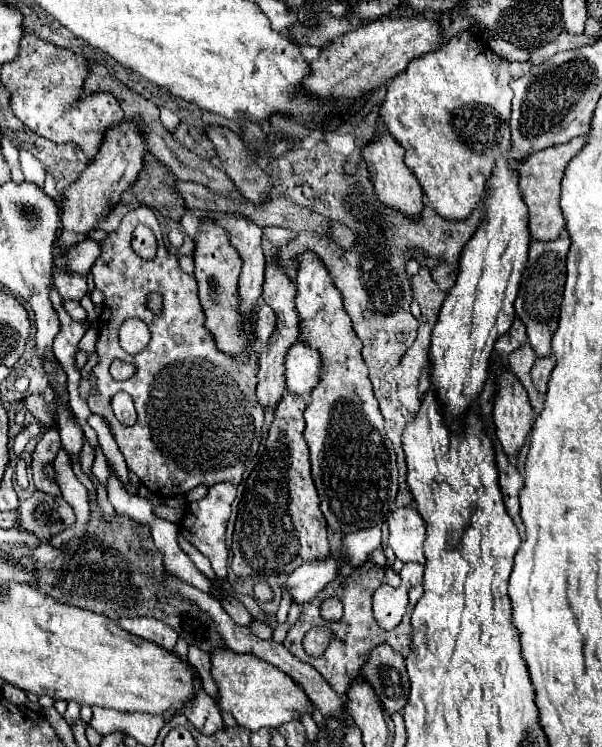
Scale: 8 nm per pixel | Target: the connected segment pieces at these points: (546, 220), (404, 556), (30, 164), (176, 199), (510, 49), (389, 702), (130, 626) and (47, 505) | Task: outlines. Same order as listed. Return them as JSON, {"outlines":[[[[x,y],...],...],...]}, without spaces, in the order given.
{"outlines":[[[[574,137],[562,145],[554,145],[548,149],[542,149],[530,157],[526,157],[522,163],[516,163],[514,167],[520,173],[520,189],[524,193],[524,201],[530,211],[530,233],[532,239],[538,241],[552,241],[564,235],[566,219],[560,209],[560,181],[564,175],[564,169],[568,161],[586,145],[586,137]]],[[[412,507],[394,509],[388,517],[390,523],[390,539],[388,545],[404,563],[420,563],[424,565],[424,539],[426,539],[426,523],[422,515]]],[[[20,151],[20,161],[22,161],[22,171],[26,175],[26,181],[36,185],[36,187],[43,190],[44,188],[44,169],[42,169],[42,163],[28,151]]],[[[152,163],[148,169],[142,169],[138,179],[132,183],[130,191],[136,195],[136,199],[156,209],[168,219],[180,221],[180,217],[188,211],[182,195],[174,191],[176,179],[168,173],[168,169],[160,167],[158,163]]],[[[491,38],[487,44],[489,49],[492,49],[494,53],[507,61],[524,62],[530,60],[530,52],[526,51],[526,49],[520,49],[515,45],[512,45],[509,41],[503,39],[495,40]]],[[[378,645],[370,653],[370,659],[360,673],[374,687],[380,703],[390,715],[404,709],[408,701],[410,681],[404,657],[400,653],[392,651],[388,645]]],[[[122,617],[118,619],[118,625],[124,631],[138,635],[146,641],[152,641],[164,649],[174,649],[178,639],[178,637],[172,637],[172,627],[168,627],[166,623],[154,617]]],[[[34,491],[18,507],[18,529],[36,535],[40,541],[48,541],[52,535],[76,523],[72,507],[62,497],[52,497],[42,491]]]]}

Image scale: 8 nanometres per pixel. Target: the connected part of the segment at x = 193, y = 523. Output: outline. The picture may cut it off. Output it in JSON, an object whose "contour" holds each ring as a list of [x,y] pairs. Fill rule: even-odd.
{"contour":[[[138,207],[138,209],[132,209],[130,213],[126,213],[120,227],[116,231],[108,233],[104,241],[100,241],[100,249],[102,249],[102,253],[96,259],[96,263],[92,265],[92,275],[94,275],[96,287],[106,295],[106,301],[102,307],[102,315],[98,319],[100,327],[98,327],[98,341],[96,341],[98,363],[94,365],[94,375],[98,379],[98,395],[92,391],[92,395],[88,399],[88,407],[94,407],[94,413],[98,413],[98,415],[106,415],[108,423],[114,427],[116,443],[126,459],[128,469],[134,471],[140,477],[140,483],[146,485],[154,495],[162,495],[162,497],[186,495],[196,485],[210,485],[208,495],[204,499],[188,503],[186,515],[182,517],[182,533],[188,541],[190,541],[190,537],[224,537],[226,523],[230,517],[230,505],[236,497],[234,485],[240,483],[244,465],[250,457],[256,455],[260,439],[262,439],[264,409],[262,409],[260,401],[256,399],[258,353],[252,349],[252,343],[250,343],[250,359],[248,359],[248,363],[240,363],[240,361],[234,361],[234,357],[224,357],[224,353],[220,353],[216,349],[208,329],[202,323],[204,313],[202,313],[202,307],[198,301],[194,275],[184,273],[178,265],[176,255],[164,247],[158,221],[154,219],[152,211],[146,211],[146,207]],[[136,225],[148,225],[154,231],[156,241],[160,243],[154,259],[142,259],[130,247],[130,237],[132,237],[132,231],[136,229]],[[154,291],[158,291],[162,297],[166,297],[160,313],[152,313],[146,305],[148,295]],[[128,317],[138,317],[144,323],[148,323],[152,329],[150,345],[144,351],[140,351],[138,355],[130,355],[118,345],[118,329]],[[112,359],[132,361],[138,367],[136,375],[126,381],[114,381],[108,371]],[[118,391],[126,391],[134,399],[134,405],[138,411],[138,421],[132,427],[122,425],[112,413],[110,401]]]}

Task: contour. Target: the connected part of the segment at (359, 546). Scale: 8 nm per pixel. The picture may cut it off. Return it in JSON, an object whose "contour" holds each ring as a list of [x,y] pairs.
{"contour":[[[380,527],[362,529],[356,533],[344,535],[344,543],[350,555],[350,565],[362,565],[372,551],[380,547]]]}

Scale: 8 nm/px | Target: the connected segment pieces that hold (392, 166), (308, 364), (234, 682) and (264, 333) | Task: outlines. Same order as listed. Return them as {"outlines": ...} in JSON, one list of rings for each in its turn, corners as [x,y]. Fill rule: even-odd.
{"outlines":[[[[380,135],[378,139],[374,139],[372,143],[368,143],[364,147],[362,157],[364,157],[364,163],[368,165],[370,181],[374,183],[374,195],[378,197],[378,201],[382,201],[390,209],[400,211],[404,217],[418,219],[424,209],[422,187],[418,185],[418,179],[414,177],[414,173],[410,173],[410,169],[406,169],[402,147],[394,141],[394,137]]],[[[294,343],[286,355],[286,387],[290,393],[306,397],[316,385],[322,373],[322,357],[316,349]]],[[[230,649],[216,651],[212,655],[212,677],[220,691],[218,707],[232,713],[236,723],[250,731],[258,731],[262,727],[276,729],[312,711],[312,701],[304,689],[288,673],[258,657],[230,653]]],[[[266,303],[258,305],[254,329],[256,329],[256,339],[262,343],[266,343],[274,331],[274,311]]]]}

